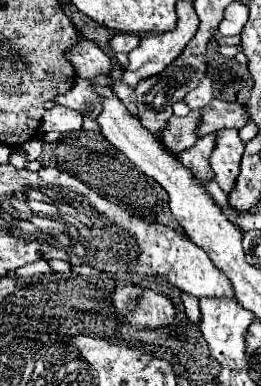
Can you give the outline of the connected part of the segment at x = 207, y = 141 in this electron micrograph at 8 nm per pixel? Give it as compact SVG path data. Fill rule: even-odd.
M207 134L195 142L195 146L179 156L179 162L191 170L195 182L199 186L205 186L215 178L211 166L209 166L209 154L215 148L215 136Z

